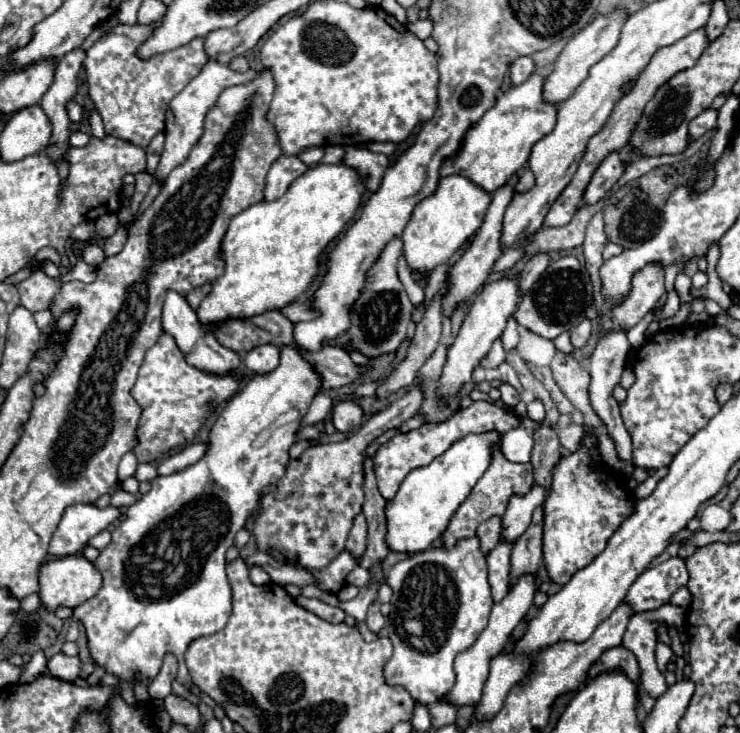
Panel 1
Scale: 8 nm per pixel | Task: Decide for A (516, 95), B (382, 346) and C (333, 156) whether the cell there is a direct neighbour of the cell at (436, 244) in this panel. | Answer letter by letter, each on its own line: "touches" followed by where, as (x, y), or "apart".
A: touches (469, 179)
B: touches (402, 244)
C: apart

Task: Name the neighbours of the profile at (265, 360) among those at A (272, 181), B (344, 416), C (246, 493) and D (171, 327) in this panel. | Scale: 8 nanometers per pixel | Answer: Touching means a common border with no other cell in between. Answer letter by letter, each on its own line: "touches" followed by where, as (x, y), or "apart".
A: apart
B: apart
C: touches (274, 369)
D: touches (242, 361)

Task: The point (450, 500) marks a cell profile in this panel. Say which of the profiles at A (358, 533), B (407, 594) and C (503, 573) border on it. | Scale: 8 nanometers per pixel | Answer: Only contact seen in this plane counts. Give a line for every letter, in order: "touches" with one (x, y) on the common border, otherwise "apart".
A: apart
B: touches (420, 551)
C: apart

